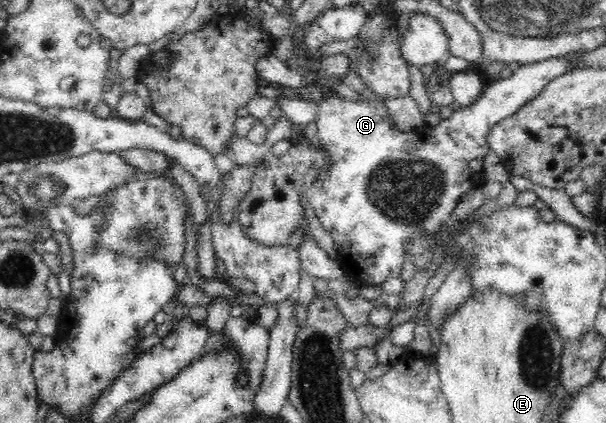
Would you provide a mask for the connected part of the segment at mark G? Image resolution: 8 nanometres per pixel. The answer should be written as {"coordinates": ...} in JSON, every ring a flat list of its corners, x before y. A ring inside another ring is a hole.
{"coordinates":[[578,51,564,57,548,57,538,63,520,65,510,77,488,82,473,105,454,111,451,117,441,119,435,126,425,123,409,132,398,129,382,99,348,101,332,92,318,103,284,97,276,100,283,116,288,116,295,124,316,123,320,148,331,161,331,166,303,193,324,229,334,238,336,248,338,246,336,260,345,275,358,285,382,285,384,281,400,276,407,242,420,235,440,231,458,207,460,199,482,184,486,170,484,157,490,150,486,137,492,125,518,113,528,101,542,93,549,81,576,68,585,53]]}

